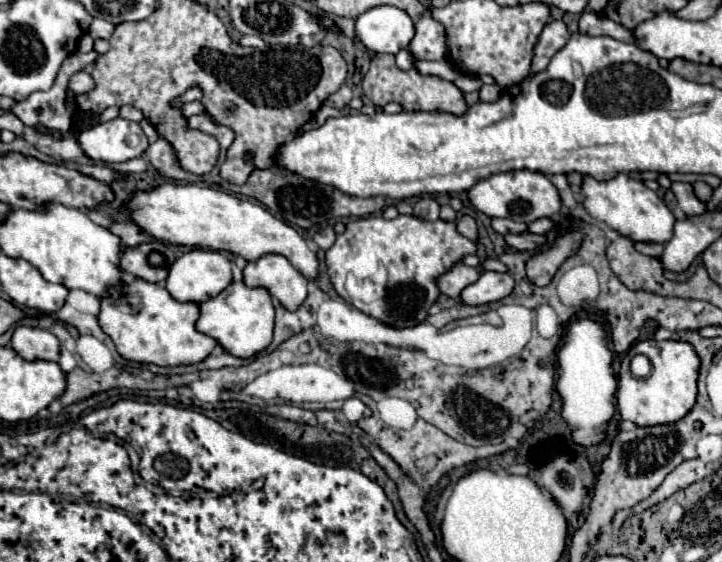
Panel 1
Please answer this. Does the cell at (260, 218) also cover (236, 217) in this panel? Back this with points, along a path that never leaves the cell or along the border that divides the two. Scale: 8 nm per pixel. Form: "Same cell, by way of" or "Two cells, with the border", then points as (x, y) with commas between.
Same cell, by way of (248, 220)

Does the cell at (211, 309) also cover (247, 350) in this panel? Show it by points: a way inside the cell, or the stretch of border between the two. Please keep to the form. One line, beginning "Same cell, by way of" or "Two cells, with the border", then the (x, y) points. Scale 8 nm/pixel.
Same cell, by way of (241, 330)

